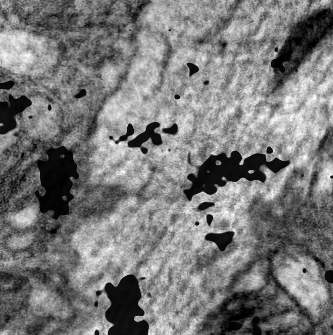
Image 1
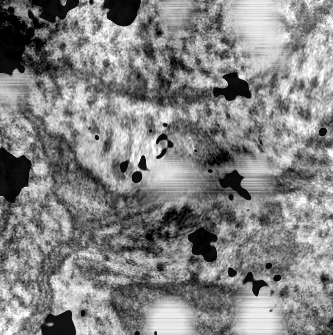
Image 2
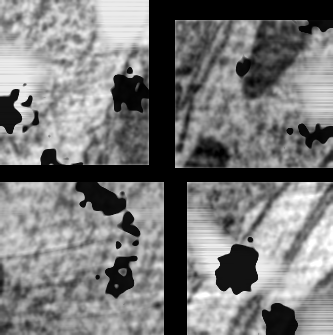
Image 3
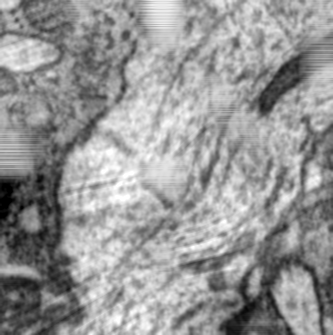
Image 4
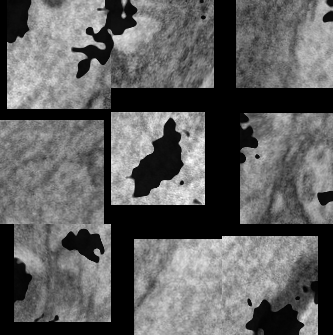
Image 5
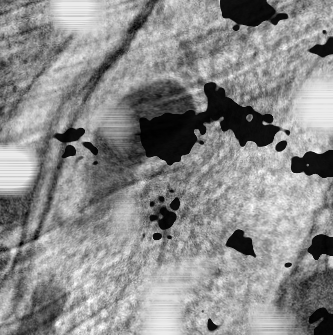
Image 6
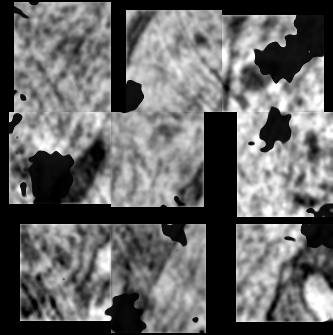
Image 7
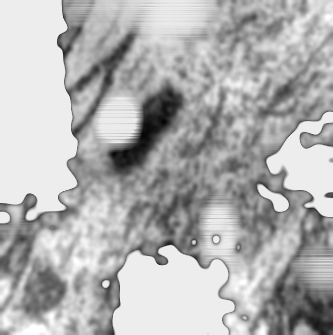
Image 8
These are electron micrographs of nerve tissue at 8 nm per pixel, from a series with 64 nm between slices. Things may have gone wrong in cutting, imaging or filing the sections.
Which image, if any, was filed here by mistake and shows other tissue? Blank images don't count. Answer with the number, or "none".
2

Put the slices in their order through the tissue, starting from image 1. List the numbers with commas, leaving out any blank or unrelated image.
1, 4, 5, 7, 8, 6, 3

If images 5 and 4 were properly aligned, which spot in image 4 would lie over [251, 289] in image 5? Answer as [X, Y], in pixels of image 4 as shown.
[273, 55]

